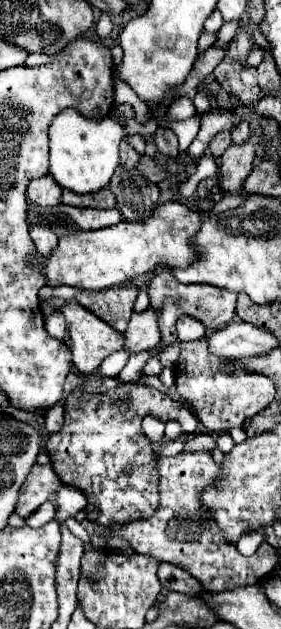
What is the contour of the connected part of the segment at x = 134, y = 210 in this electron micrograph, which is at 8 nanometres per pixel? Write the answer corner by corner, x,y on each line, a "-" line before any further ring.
126,142
120,144
120,166
110,180
110,190
116,194
116,208
122,212
124,220
144,220
148,218
160,198
156,184
146,182
136,174
136,164
140,154

